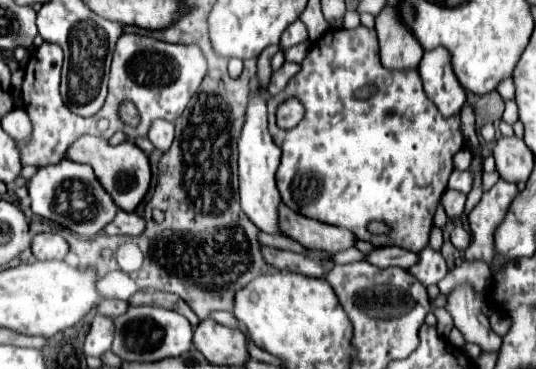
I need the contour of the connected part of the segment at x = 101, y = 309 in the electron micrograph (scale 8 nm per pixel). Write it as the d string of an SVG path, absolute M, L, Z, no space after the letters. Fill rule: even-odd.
M101 300L97 304L97 312L109 318L117 318L121 314L125 314L125 310L129 308L129 304L125 300Z

